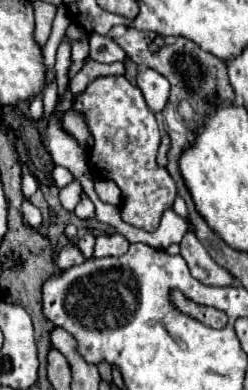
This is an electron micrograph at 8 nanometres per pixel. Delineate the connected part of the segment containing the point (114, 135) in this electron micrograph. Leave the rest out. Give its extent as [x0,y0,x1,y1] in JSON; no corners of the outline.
[75,76,177,232]

